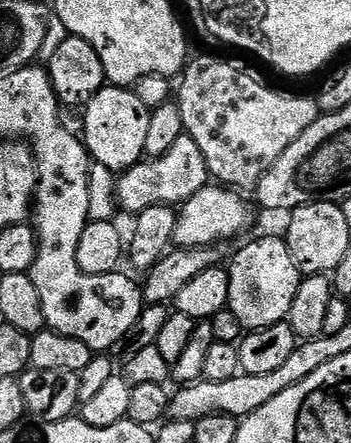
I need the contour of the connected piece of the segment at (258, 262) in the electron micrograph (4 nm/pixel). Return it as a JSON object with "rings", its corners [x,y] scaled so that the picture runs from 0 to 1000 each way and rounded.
{"rings":[[[735,537],[712,546],[689,567],[664,576],[652,594],[655,614],[655,688],[652,698],[672,704],[672,722],[704,747],[749,745],[789,727],[812,727],[826,716],[832,677],[843,677],[849,643],[860,639],[863,621],[852,619],[843,596],[832,596],[832,569],[821,569],[812,544],[792,537]]]}

